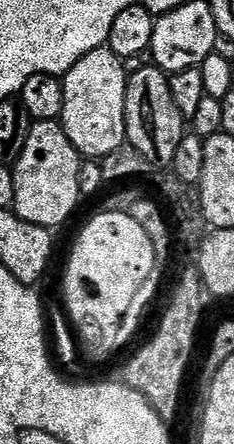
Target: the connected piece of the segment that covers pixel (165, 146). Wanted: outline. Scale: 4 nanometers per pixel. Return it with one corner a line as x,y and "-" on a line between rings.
147,64
147,66
140,67
139,70
129,71
126,80
126,140
136,153
147,158
151,164
173,163
176,148
180,146
180,140
187,126
187,119
182,117
180,108
176,108
175,102
172,101
169,77
159,66

